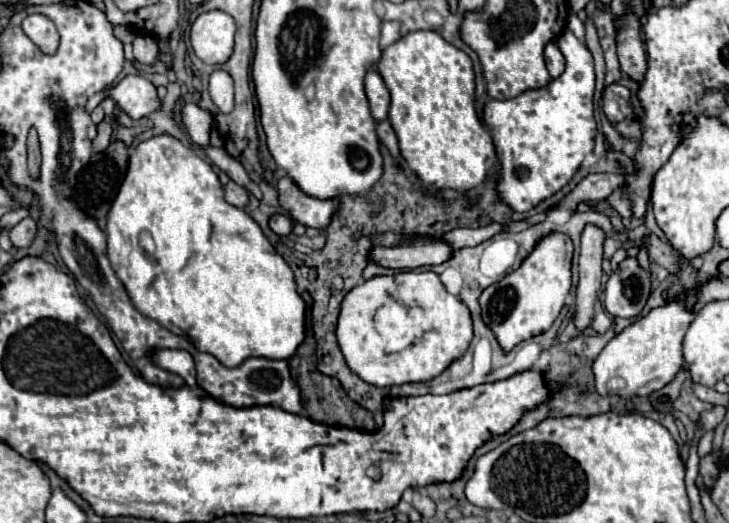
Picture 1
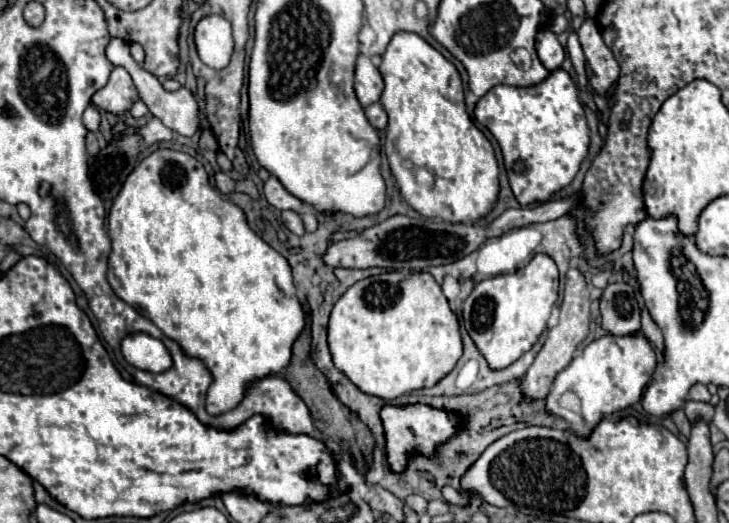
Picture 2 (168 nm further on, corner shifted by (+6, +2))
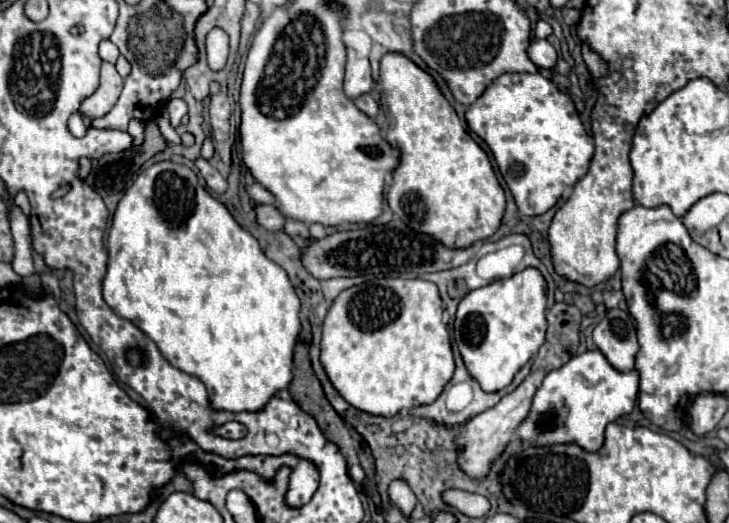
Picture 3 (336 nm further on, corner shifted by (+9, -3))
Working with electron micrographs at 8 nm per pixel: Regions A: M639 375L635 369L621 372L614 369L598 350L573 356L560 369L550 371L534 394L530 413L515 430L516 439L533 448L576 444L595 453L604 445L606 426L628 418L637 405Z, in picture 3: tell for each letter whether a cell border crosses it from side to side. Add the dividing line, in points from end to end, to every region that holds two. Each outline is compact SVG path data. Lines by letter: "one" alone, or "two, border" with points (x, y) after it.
A: one

